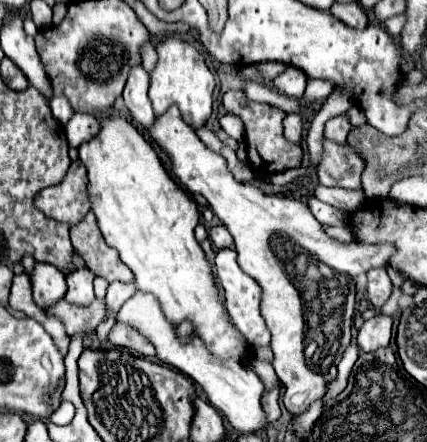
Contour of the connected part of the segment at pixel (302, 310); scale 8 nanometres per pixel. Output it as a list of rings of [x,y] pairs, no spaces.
[[[172,106],[164,116],[156,118],[156,124],[148,130],[152,140],[170,156],[172,174],[178,182],[192,194],[202,194],[214,214],[222,220],[228,232],[234,238],[238,252],[238,266],[262,286],[262,318],[272,334],[272,366],[286,386],[284,406],[294,414],[302,414],[314,400],[320,400],[326,394],[326,386],[336,378],[336,364],[342,358],[342,352],[350,344],[352,330],[352,310],[354,310],[354,282],[358,274],[364,274],[372,268],[386,266],[388,258],[394,254],[392,244],[358,244],[358,242],[338,242],[330,238],[320,222],[312,216],[308,206],[300,200],[286,196],[268,196],[256,186],[240,184],[228,172],[226,160],[220,154],[206,148],[206,144],[196,136],[196,132],[182,122],[180,112]]]

